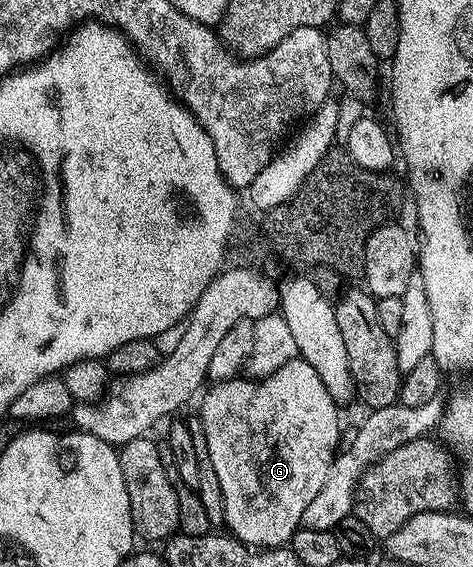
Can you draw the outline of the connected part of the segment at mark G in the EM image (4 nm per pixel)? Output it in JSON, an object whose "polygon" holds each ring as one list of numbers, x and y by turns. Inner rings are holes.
{"polygon":[[291,358,267,373,260,382,250,382,242,376,215,382,212,390,202,395,201,442,207,445,205,453,219,482,221,518,227,521,230,537,252,548,283,548,300,529,305,508,325,484,325,472,329,472,329,464,340,449,340,407,325,392,321,376,309,368,304,358]]}

